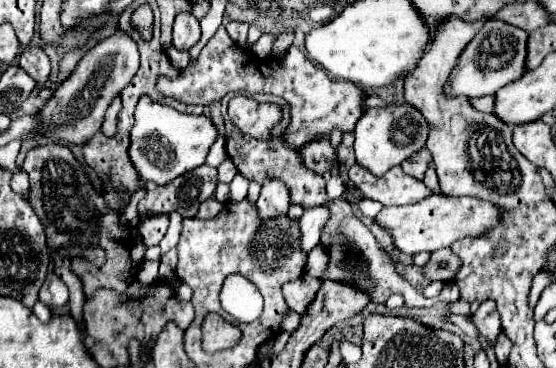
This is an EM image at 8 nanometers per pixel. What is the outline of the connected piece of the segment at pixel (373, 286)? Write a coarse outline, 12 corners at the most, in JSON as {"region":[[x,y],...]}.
{"region":[[345,199],[321,241],[331,261],[323,279],[351,283],[373,301],[403,293],[409,307],[431,307],[395,271]]}

